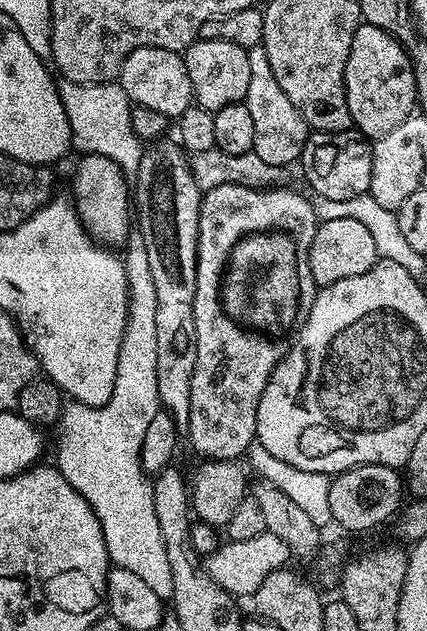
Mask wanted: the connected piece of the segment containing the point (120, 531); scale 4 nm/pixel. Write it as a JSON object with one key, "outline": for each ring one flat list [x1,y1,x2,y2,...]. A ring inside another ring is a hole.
{"outline":[[132,227,128,231,127,247,128,253,123,258,128,271,128,326,118,351,118,375,114,379,114,391,105,405,65,404,58,422,60,442,56,445,54,467,62,479,66,479,66,483,70,483,70,487,74,487,74,491,78,491,78,495,90,503,103,529,111,564,115,568,134,572,160,600,168,601,173,595,170,561,166,558,166,547,154,512,152,481,140,462,146,430,153,422,155,413,161,410,158,399,158,335,154,331,154,318,158,316,158,295,154,295,154,275,150,275,150,259,146,255,146,243,139,228]]}

